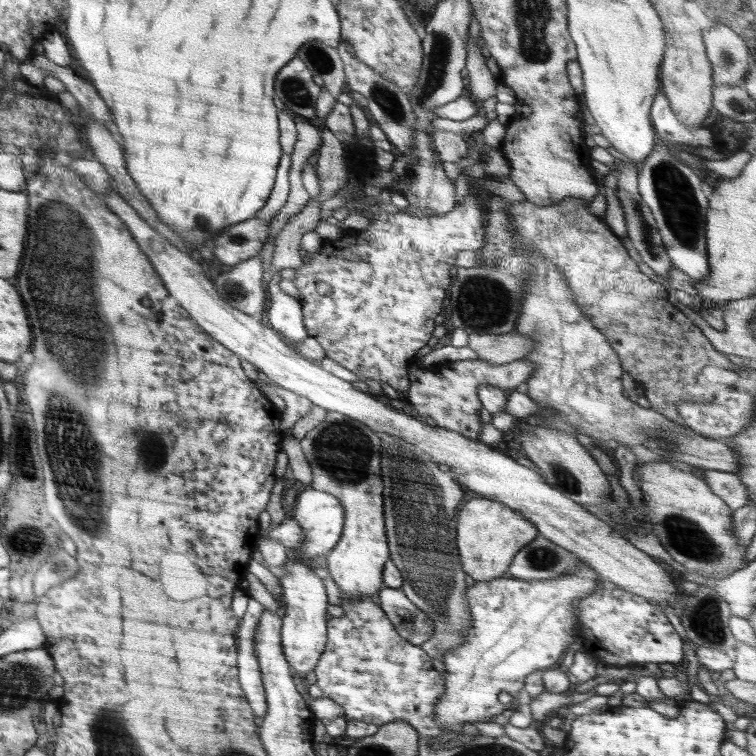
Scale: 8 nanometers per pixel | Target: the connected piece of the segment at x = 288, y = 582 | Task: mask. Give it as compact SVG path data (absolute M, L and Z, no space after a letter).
M287 559L281 565L288 570L288 575L279 578L279 584L283 589L281 599L285 600L285 617L281 618L281 644L289 663L301 677L315 669L318 658L325 650L327 642L327 624L330 618L328 614L328 596L322 579L310 569L302 560Z

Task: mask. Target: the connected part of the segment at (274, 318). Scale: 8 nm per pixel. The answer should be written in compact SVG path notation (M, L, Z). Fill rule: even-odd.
M269 282L270 308L266 310L263 319L279 334L284 334L288 340L302 342L308 338L304 327L304 313L296 297L284 294L276 282Z

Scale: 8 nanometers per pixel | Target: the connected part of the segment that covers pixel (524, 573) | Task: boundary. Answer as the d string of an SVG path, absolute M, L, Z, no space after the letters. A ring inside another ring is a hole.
M539 534L514 555L508 572L524 580L554 579L570 573L578 561L574 553Z

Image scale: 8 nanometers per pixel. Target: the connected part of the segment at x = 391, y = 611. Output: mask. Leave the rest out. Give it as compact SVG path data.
M384 586L376 594L376 601L392 622L396 633L409 644L420 646L435 634L430 617L410 602L401 589Z

